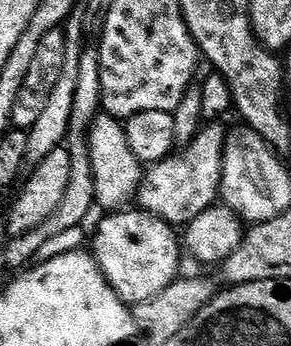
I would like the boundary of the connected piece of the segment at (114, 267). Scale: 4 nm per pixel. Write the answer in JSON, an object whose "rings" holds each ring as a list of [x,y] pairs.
{"rings":[[[116,211],[96,229],[96,238],[90,246],[104,277],[112,285],[112,290],[125,302],[139,307],[145,302],[153,301],[160,293],[166,291],[172,282],[181,276],[180,253],[182,257],[182,241],[177,230],[167,221],[160,220],[143,211]]]}

